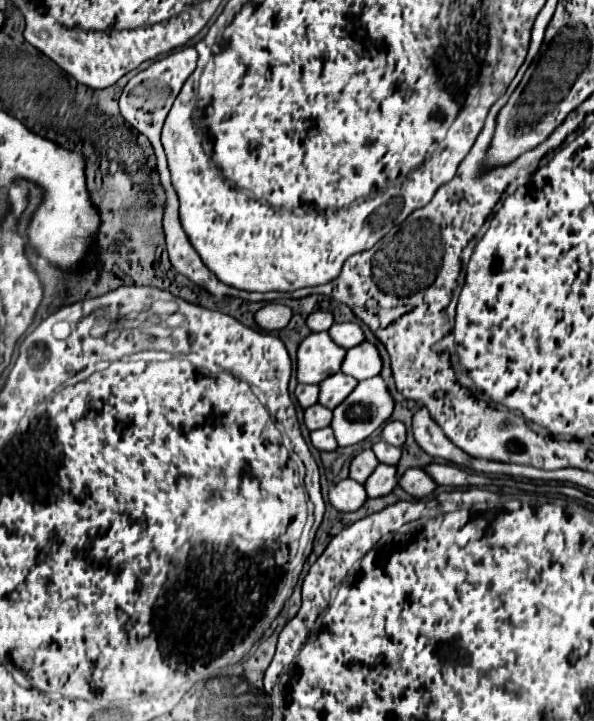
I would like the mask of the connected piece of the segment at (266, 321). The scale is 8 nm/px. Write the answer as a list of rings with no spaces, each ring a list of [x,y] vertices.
[[[268,303],[258,313],[254,313],[256,325],[264,331],[276,331],[276,329],[286,327],[290,317],[292,317],[290,307],[280,305],[280,303]]]

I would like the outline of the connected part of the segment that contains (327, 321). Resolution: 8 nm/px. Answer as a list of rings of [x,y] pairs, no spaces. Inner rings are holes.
[[[310,313],[306,317],[306,325],[310,331],[328,331],[332,323],[332,313]]]

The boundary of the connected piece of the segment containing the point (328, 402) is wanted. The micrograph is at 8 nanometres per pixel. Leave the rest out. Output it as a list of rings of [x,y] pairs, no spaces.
[[[336,373],[318,385],[318,389],[320,389],[318,403],[328,409],[334,409],[354,391],[356,385],[358,385],[358,381],[354,381],[354,377],[348,377],[344,373]]]

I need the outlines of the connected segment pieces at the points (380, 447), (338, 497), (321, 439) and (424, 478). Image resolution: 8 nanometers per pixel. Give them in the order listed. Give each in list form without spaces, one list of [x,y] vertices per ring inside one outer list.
[[[384,441],[372,445],[372,451],[376,453],[376,459],[378,459],[380,463],[388,463],[388,465],[396,465],[398,459],[400,459],[400,453],[402,453],[400,447],[388,445],[388,443],[384,443]]]
[[[344,479],[330,489],[328,499],[338,511],[356,511],[368,499],[368,495],[362,483],[356,483],[354,479]]]
[[[324,427],[320,431],[312,431],[310,433],[310,441],[312,445],[318,449],[318,451],[334,451],[338,447],[336,439],[334,439],[334,433],[330,427]]]
[[[408,469],[408,471],[400,477],[398,485],[400,485],[408,495],[412,495],[414,499],[424,499],[424,497],[428,497],[428,495],[436,489],[436,483],[434,483],[434,481],[428,477],[428,473],[424,473],[422,469]]]

